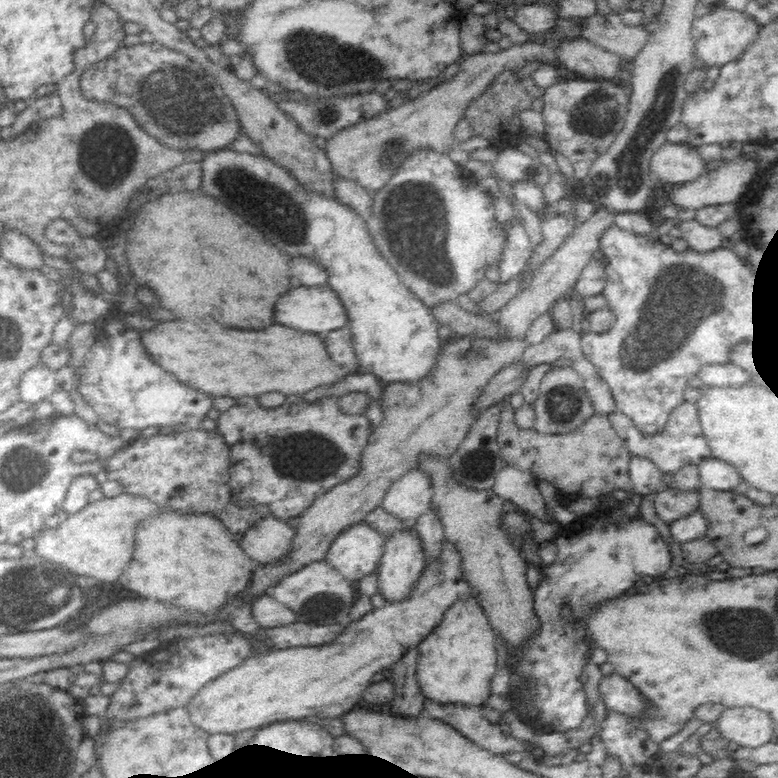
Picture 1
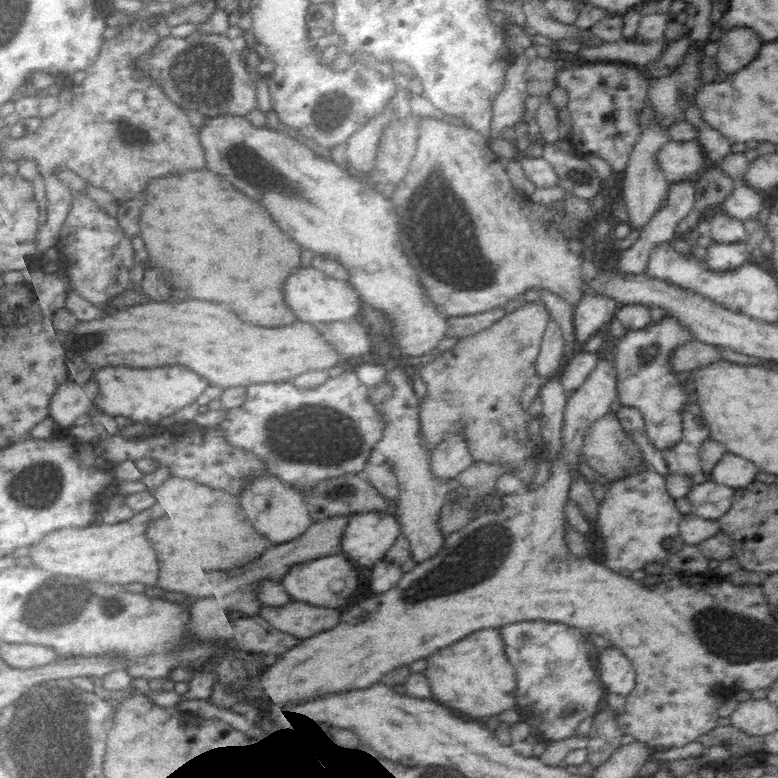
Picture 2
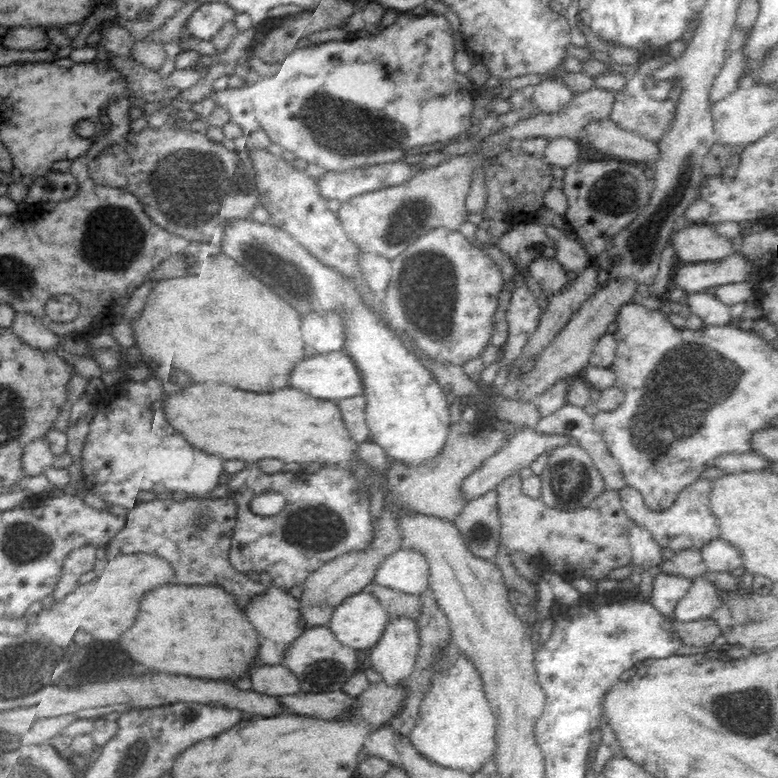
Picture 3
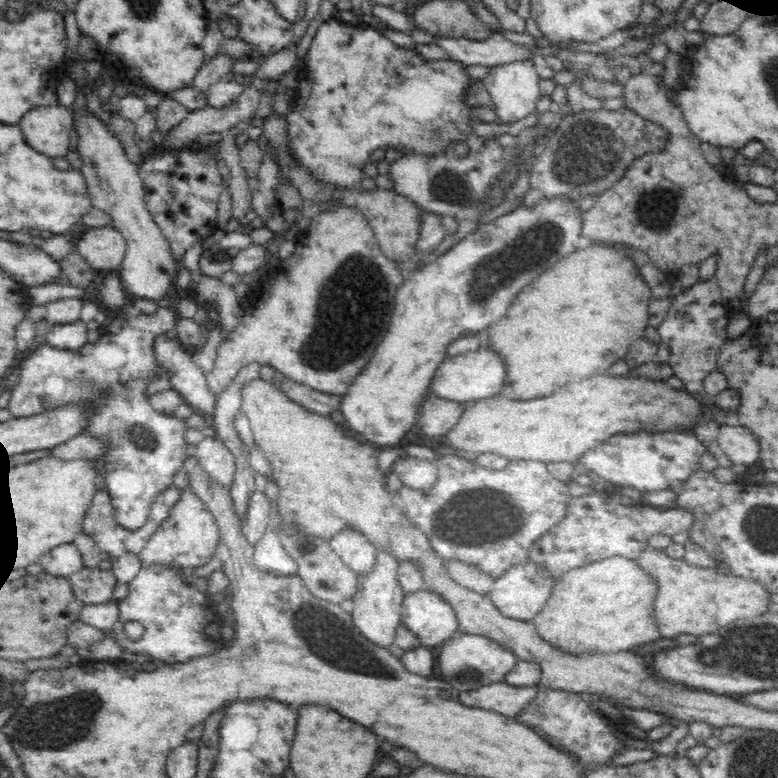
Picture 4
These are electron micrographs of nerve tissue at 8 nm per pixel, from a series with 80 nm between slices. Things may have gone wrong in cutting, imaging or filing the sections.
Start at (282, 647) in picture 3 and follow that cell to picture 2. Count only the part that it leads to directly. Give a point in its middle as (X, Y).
(279, 513)

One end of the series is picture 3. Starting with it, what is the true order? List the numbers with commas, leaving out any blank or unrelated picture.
3, 1, 4, 2

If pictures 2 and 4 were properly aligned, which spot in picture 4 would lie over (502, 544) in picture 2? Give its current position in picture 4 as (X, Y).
(299, 626)

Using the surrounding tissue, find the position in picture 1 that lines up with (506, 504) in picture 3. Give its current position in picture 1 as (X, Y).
(501, 431)

